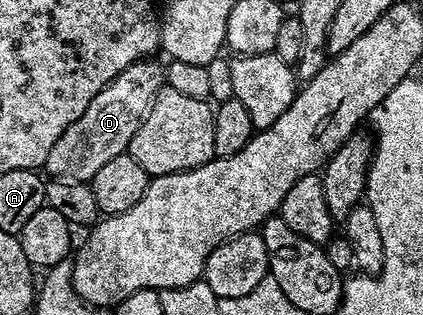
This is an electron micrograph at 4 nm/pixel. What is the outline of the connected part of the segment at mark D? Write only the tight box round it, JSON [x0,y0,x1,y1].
[43,59,166,183]

